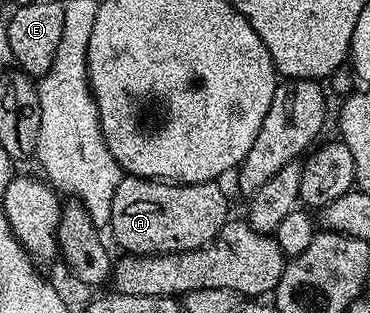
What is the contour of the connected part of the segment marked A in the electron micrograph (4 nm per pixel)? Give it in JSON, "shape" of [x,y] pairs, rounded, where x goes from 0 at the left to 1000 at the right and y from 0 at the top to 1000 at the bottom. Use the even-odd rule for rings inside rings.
{"shape":[[[332,562],[314,597],[314,623],[303,623],[292,741],[330,802],[351,815],[495,808],[538,796],[600,741],[624,690],[622,642],[595,594],[589,578],[486,591],[416,578],[405,565]]]}

